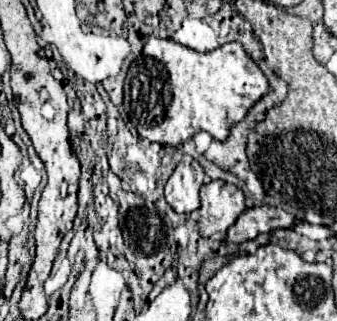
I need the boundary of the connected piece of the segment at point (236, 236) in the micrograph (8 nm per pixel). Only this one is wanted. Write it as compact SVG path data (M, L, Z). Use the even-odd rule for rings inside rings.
M253 206L243 210L237 222L227 230L227 242L243 244L247 240L257 238L263 232L271 232L277 228L289 228L295 222L295 216L283 209L273 206Z

